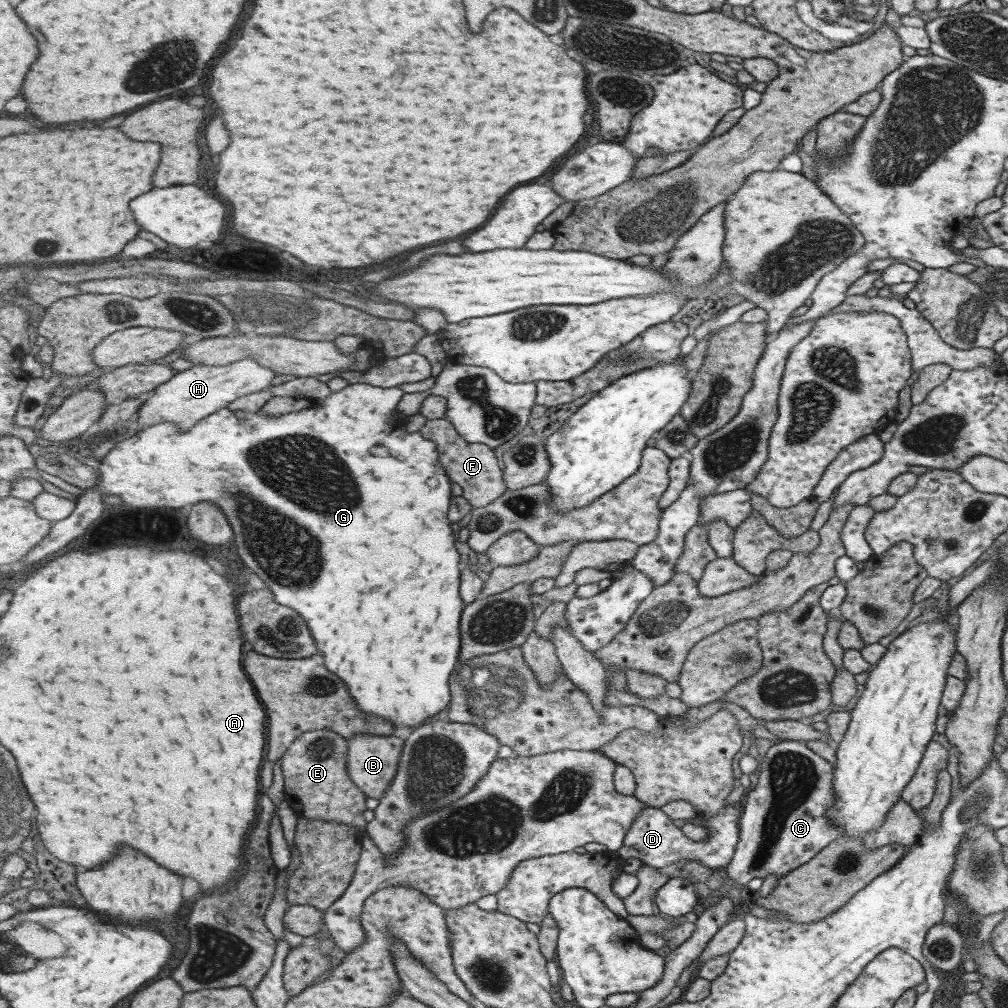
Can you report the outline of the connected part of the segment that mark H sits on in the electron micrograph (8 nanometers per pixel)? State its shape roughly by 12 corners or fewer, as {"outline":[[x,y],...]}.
{"outline":[[246,358],[195,365],[152,390],[137,424],[189,430],[276,374]]}

